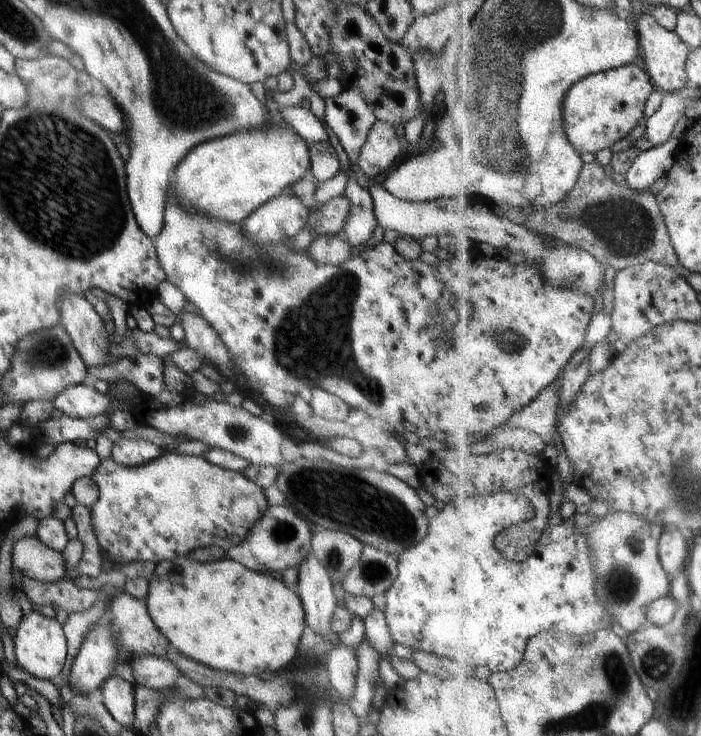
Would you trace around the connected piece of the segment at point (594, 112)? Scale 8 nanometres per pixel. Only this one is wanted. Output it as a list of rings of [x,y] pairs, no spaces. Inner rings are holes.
[[[638,64],[621,66],[586,77],[572,88],[566,98],[564,118],[568,138],[571,138],[580,154],[596,155],[601,150],[612,148],[638,127],[638,122],[647,115],[644,114],[646,102],[657,90],[651,74]]]

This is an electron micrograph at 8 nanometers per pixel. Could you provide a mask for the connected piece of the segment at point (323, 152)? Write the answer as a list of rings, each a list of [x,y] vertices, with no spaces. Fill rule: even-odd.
[[[329,141],[307,143],[310,152],[310,172],[318,182],[326,182],[340,172],[340,161]]]

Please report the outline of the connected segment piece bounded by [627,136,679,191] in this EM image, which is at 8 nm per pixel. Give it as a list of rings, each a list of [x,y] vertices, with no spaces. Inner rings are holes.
[[[671,138],[666,144],[641,152],[627,174],[627,182],[636,190],[652,188],[662,176],[666,176],[674,166],[674,155],[679,146],[679,138]]]

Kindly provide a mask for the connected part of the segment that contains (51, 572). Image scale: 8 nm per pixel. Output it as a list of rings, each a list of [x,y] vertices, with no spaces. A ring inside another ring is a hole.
[[[23,536],[14,542],[12,564],[19,576],[41,583],[59,581],[67,571],[62,553],[54,552],[35,536]]]

